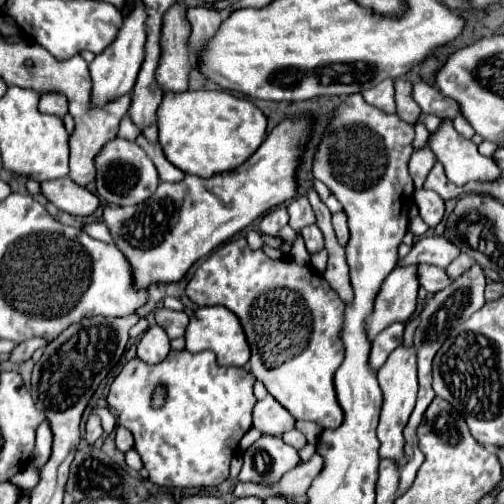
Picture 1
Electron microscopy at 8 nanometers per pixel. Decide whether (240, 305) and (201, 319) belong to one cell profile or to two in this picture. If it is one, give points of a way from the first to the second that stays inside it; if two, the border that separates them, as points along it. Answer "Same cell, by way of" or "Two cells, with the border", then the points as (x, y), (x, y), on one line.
Two cells, with the border (199, 307), (224, 305), (228, 310), (236, 314), (244, 329), (244, 334), (251, 350), (248, 366)

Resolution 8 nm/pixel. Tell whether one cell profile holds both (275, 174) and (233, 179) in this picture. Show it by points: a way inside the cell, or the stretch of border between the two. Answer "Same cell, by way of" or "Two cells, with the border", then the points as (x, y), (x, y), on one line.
Same cell, by way of (254, 176)

